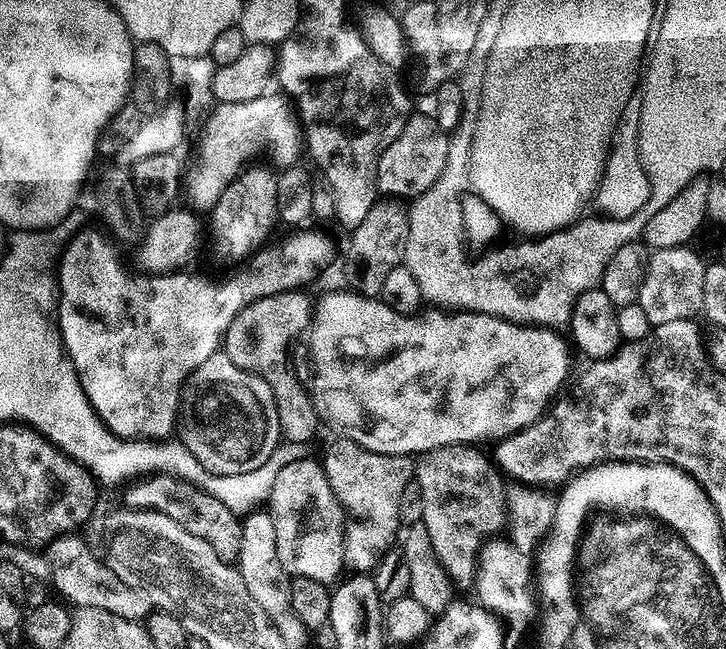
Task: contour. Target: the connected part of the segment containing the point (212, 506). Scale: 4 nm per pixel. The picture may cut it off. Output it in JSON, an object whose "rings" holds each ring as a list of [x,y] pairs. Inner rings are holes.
{"rings":[[[151,475],[149,478],[141,479],[128,489],[130,489],[129,492],[124,496],[125,505],[147,507],[153,511],[162,512],[170,518],[174,518],[174,522],[178,522],[178,526],[182,526],[182,530],[190,530],[190,534],[194,534],[194,538],[202,538],[202,542],[207,542],[214,550],[214,554],[218,554],[218,558],[222,558],[222,562],[235,565],[239,561],[242,550],[241,517],[234,515],[224,503],[218,502],[218,498],[214,498],[214,494],[206,494],[206,490],[185,480],[162,475]]]}

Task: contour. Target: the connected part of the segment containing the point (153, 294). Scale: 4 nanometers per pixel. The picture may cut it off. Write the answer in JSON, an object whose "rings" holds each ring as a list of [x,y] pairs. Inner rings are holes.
{"rings":[[[305,227],[303,230],[292,230],[285,240],[269,243],[260,249],[251,257],[249,266],[245,272],[240,272],[237,276],[226,281],[225,284],[214,284],[210,280],[203,280],[200,276],[187,276],[187,271],[177,270],[171,274],[137,274],[135,271],[127,272],[124,264],[120,261],[120,256],[114,249],[108,245],[109,237],[103,231],[88,232],[81,231],[72,237],[70,242],[64,246],[58,259],[58,323],[61,338],[64,342],[64,349],[72,360],[74,370],[77,371],[78,378],[81,380],[82,390],[85,391],[89,402],[103,420],[105,425],[114,435],[121,438],[168,438],[173,435],[174,429],[178,424],[178,411],[180,409],[180,390],[185,382],[188,381],[188,375],[206,358],[210,358],[215,352],[221,351],[222,341],[230,322],[246,306],[250,306],[256,300],[261,300],[267,296],[273,296],[279,292],[295,292],[297,290],[307,289],[307,284],[311,280],[316,280],[332,264],[332,259],[336,256],[336,244],[332,241],[332,236],[328,232],[323,232],[320,228]]]}

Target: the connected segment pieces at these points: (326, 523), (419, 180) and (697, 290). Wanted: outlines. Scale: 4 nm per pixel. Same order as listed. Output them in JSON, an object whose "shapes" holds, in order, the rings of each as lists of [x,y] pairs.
{"shapes":[[[[305,458],[282,466],[282,470],[278,470],[278,478],[274,478],[266,508],[274,518],[278,562],[282,562],[289,577],[314,578],[323,584],[335,585],[341,579],[340,571],[345,571],[346,568],[346,513],[341,508],[334,490],[330,490],[330,482],[326,482],[323,463],[319,459]]],[[[409,115],[405,119],[402,130],[386,150],[378,158],[376,167],[376,191],[384,198],[415,198],[430,190],[442,174],[442,166],[446,164],[449,133],[436,125],[435,119],[428,116]]],[[[685,246],[683,248],[658,248],[648,257],[648,269],[642,282],[639,303],[650,318],[653,326],[665,324],[666,322],[678,322],[679,320],[690,320],[699,317],[704,310],[704,295],[702,286],[704,285],[705,261],[700,261],[700,256],[695,252],[695,247]]]]}

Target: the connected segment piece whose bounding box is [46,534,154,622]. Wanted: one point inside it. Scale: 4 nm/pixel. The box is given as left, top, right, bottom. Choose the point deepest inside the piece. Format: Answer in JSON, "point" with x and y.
{"point":[82,576]}

